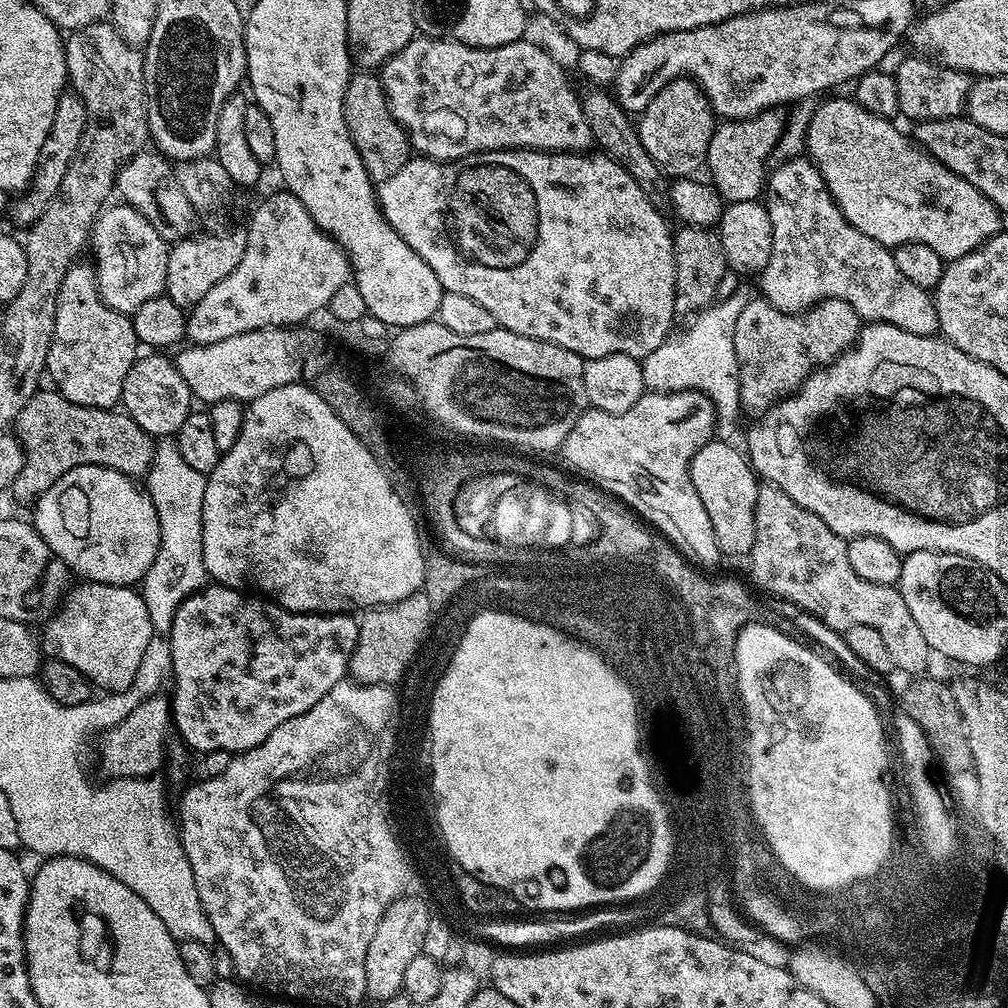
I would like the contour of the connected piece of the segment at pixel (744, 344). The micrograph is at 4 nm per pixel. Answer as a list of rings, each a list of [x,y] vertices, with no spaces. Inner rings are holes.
[[[753,298],[738,314],[738,326],[734,326],[734,354],[738,358],[738,378],[740,379],[740,403],[745,409],[767,410],[781,398],[793,393],[803,384],[814,365],[823,356],[835,358],[849,351],[860,334],[862,321],[854,306],[845,300],[829,298],[813,304],[803,312],[783,312],[768,300]]]

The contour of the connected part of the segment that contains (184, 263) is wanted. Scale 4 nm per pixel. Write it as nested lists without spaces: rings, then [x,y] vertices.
[[[247,231],[224,232],[221,236],[215,236],[208,232],[205,236],[189,234],[183,240],[177,240],[169,247],[168,261],[166,262],[166,282],[164,292],[174,303],[185,310],[190,310],[206,294],[210,294],[210,289],[218,286],[222,278],[234,274],[234,266],[242,262],[242,254],[246,250],[248,241]]]

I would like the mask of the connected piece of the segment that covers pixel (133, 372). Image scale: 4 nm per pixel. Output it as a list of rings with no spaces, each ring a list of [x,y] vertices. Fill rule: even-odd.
[[[144,354],[130,366],[126,382],[122,382],[120,404],[142,430],[153,438],[172,438],[194,410],[194,397],[186,378],[178,374],[175,363],[164,354]]]

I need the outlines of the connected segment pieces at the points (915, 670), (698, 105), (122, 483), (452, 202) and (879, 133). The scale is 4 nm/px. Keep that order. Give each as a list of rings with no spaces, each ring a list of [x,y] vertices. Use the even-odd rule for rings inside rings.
[[[765,483],[756,499],[754,530],[756,541],[750,553],[752,580],[762,591],[805,608],[836,634],[850,630],[850,626],[874,626],[894,657],[897,673],[909,672],[912,678],[927,673],[924,671],[934,653],[910,615],[899,587],[866,582],[866,578],[854,574],[848,540],[834,534],[818,514],[798,506],[781,488]]]
[[[687,78],[672,80],[638,116],[638,131],[642,146],[660,166],[661,172],[672,178],[692,178],[705,167],[710,150],[710,138],[718,123],[704,91],[695,81]]]
[[[78,466],[62,474],[62,478],[58,478],[58,482],[50,486],[50,490],[36,497],[36,509],[30,515],[31,523],[53,556],[62,561],[77,577],[93,584],[139,585],[158,554],[160,531],[154,502],[148,497],[147,491],[136,484],[139,483],[133,477],[113,468]]]
[[[505,150],[502,152],[475,152],[473,156],[465,156],[463,160],[457,160],[455,162],[441,162],[427,158],[410,158],[402,166],[402,170],[398,170],[398,174],[386,178],[386,182],[378,185],[376,188],[376,199],[379,200],[380,206],[384,210],[386,222],[403,238],[406,246],[410,246],[410,250],[414,250],[414,254],[418,254],[418,258],[422,258],[422,262],[426,262],[426,266],[430,266],[430,270],[434,270],[434,274],[445,292],[466,294],[466,298],[474,298],[474,302],[478,302],[478,306],[483,306],[486,310],[490,310],[490,314],[494,314],[499,327],[510,330],[514,334],[522,334],[526,338],[534,338],[542,342],[557,344],[566,350],[574,350],[574,354],[584,357],[585,360],[606,358],[606,354],[626,354],[627,356],[643,358],[649,356],[654,350],[658,350],[658,346],[662,346],[662,342],[667,338],[669,332],[673,331],[674,323],[672,324],[672,319],[678,315],[678,309],[676,307],[676,263],[674,262],[674,250],[672,249],[674,236],[671,231],[668,233],[668,224],[664,221],[663,216],[665,213],[652,205],[652,200],[642,190],[642,186],[638,186],[636,179],[620,163],[616,160],[608,159],[603,154],[595,154],[596,156],[588,155],[592,154]]]
[[[855,99],[817,103],[808,123],[806,156],[820,171],[829,195],[854,230],[862,230],[882,247],[894,250],[900,244],[922,242],[946,262],[957,260],[982,246],[1001,231],[1002,213],[966,178],[951,172],[935,155],[927,156],[908,136],[903,136],[886,116],[875,116]]]

